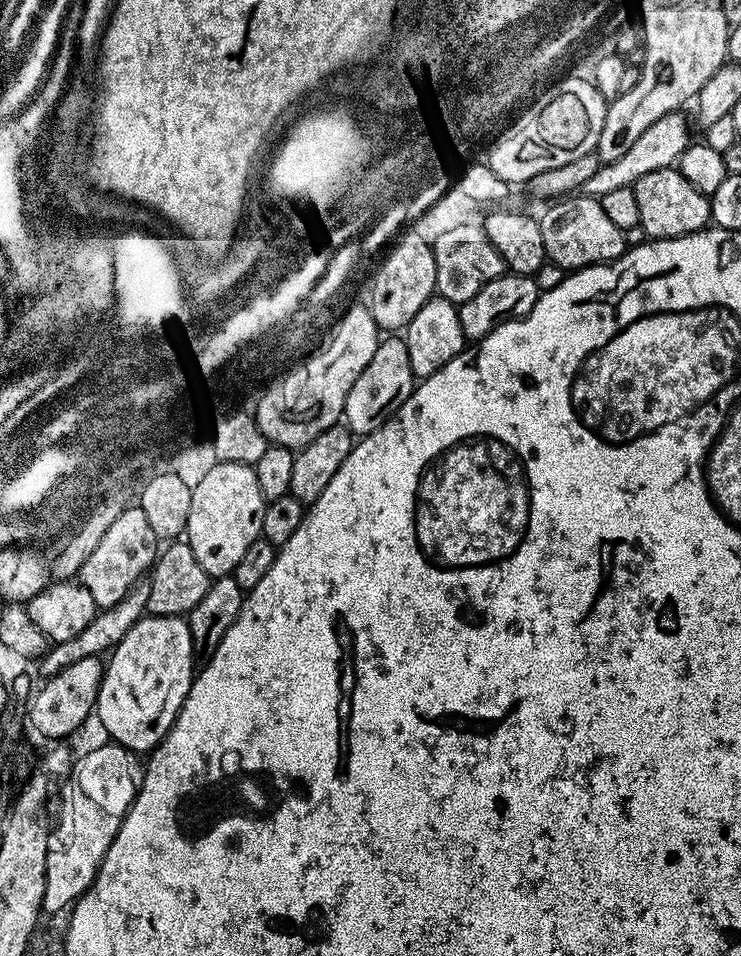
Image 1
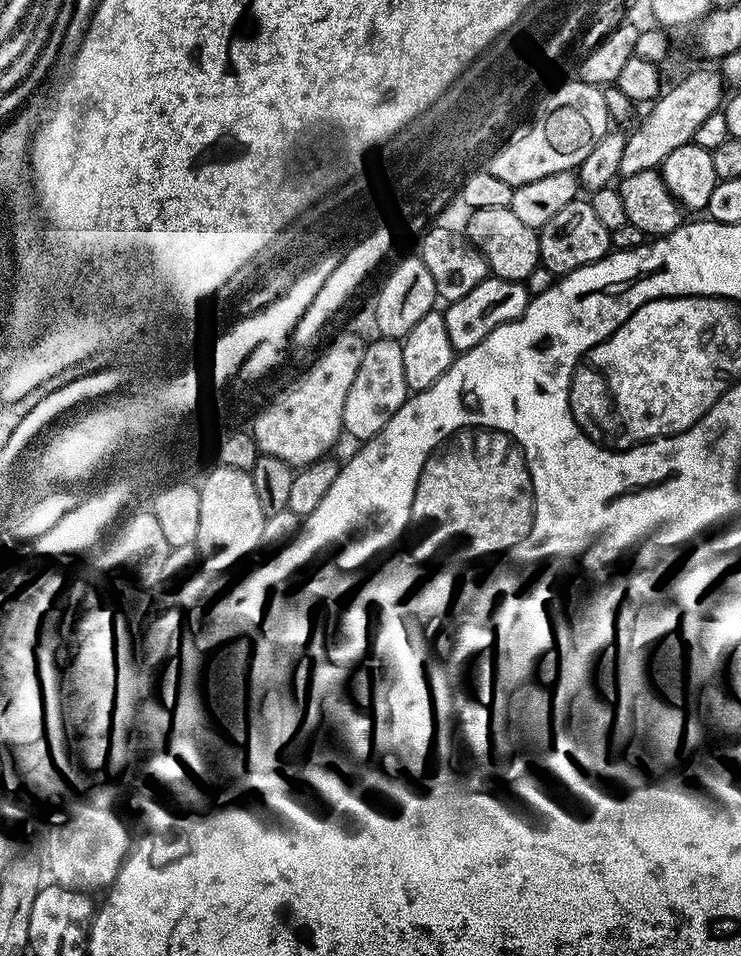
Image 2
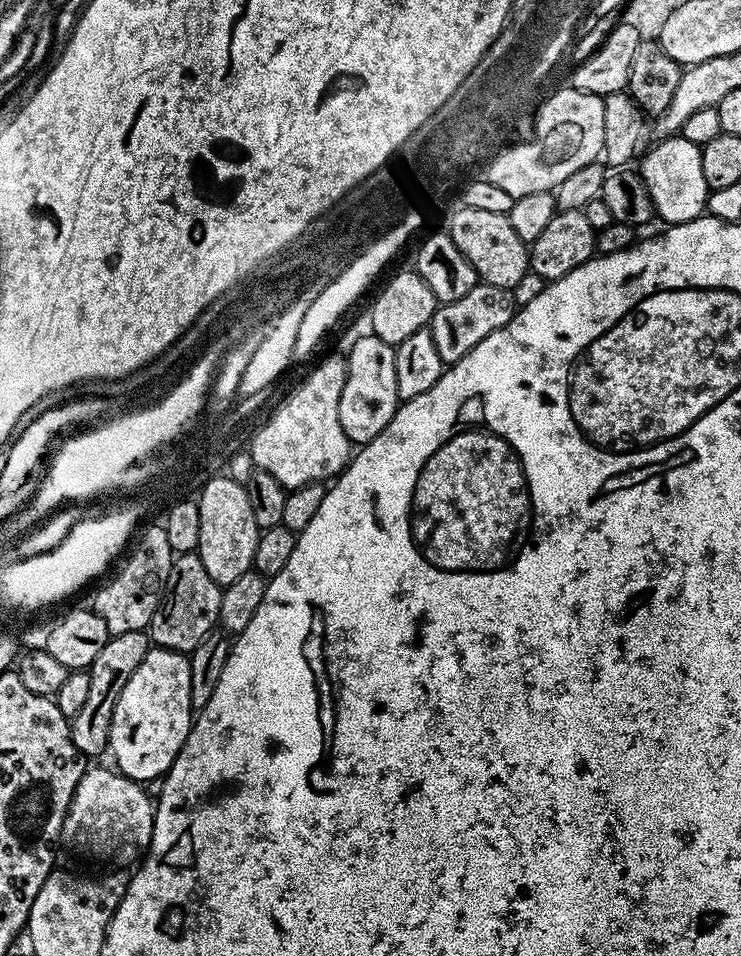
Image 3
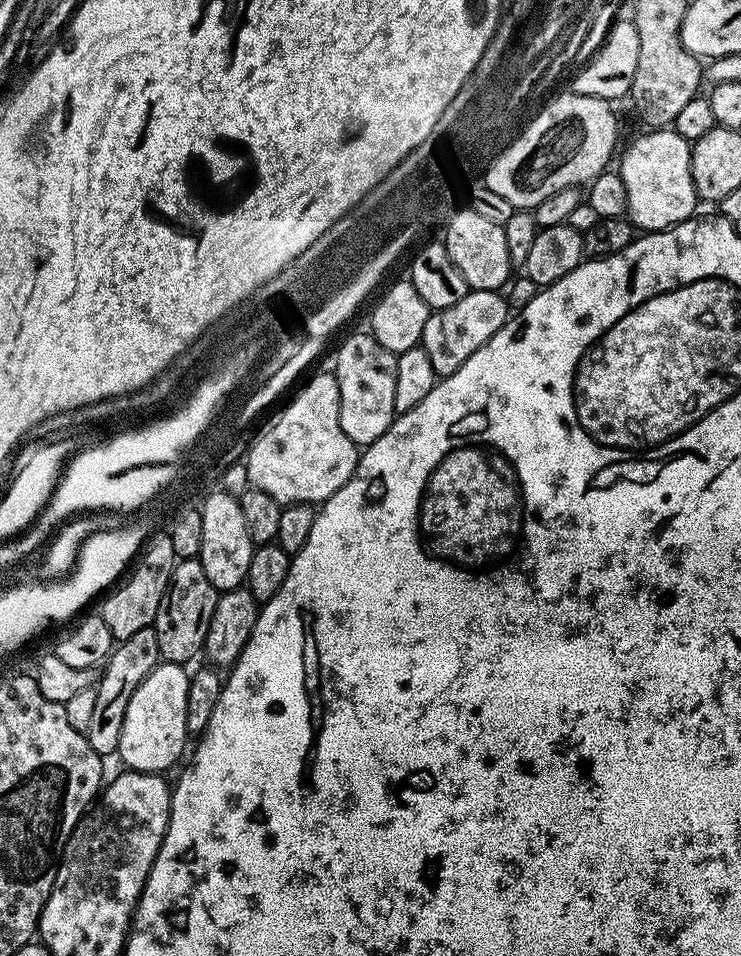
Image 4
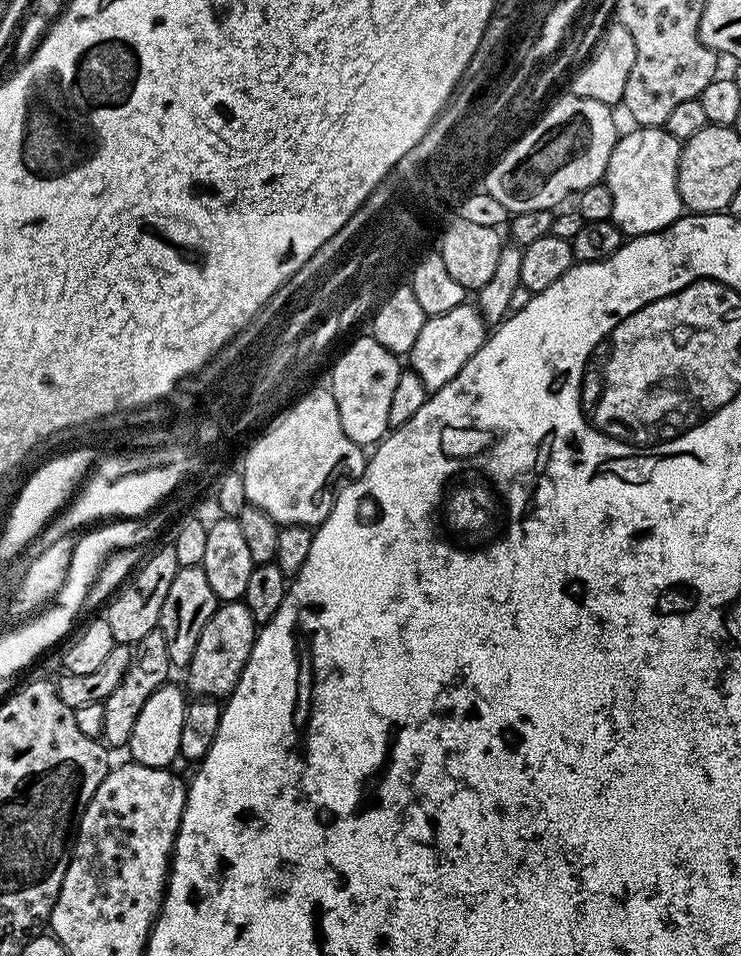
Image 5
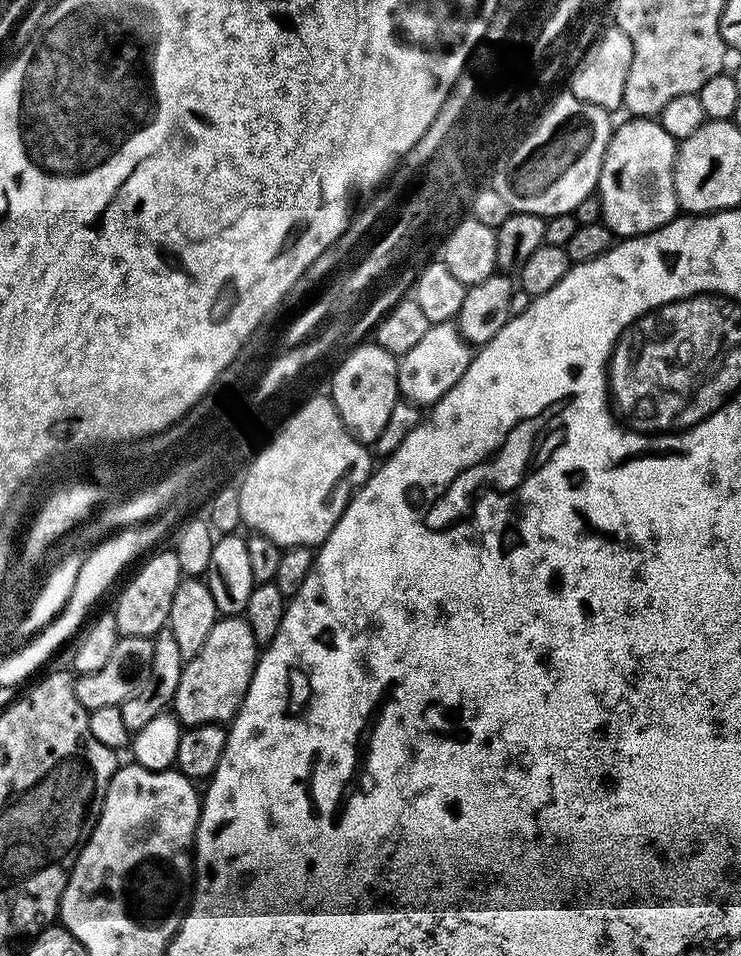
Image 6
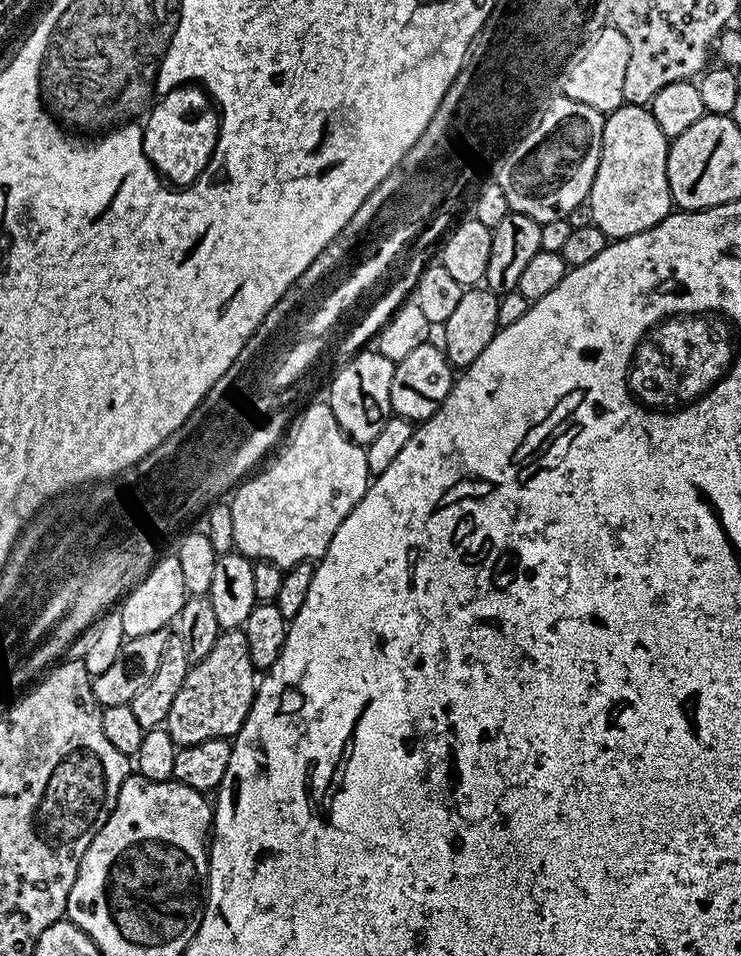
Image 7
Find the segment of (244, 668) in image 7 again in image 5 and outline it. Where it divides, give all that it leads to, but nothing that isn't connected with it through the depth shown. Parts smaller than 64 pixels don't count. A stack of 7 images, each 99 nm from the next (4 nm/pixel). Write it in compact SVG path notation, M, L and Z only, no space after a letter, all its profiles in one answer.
M243 600L217 603L214 614L210 614L210 622L202 626L202 638L198 638L194 658L190 658L188 663L187 691L196 698L228 697L234 686L238 686L238 678L250 658L257 631L257 622Z

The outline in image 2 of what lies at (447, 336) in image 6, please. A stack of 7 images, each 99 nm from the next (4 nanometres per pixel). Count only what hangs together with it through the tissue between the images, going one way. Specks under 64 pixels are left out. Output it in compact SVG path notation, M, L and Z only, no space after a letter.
M489 275L487 280L478 282L478 286L470 290L470 294L462 294L462 298L451 301L443 309L443 313L446 335L450 337L453 353L469 352L498 326L522 318L522 314L528 309L529 299L527 283L519 280L503 280Z

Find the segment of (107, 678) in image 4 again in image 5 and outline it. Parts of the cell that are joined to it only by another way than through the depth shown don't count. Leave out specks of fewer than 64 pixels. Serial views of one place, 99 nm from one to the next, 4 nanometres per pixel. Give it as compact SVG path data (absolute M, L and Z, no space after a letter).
M159 626L150 630L150 634L146 634L146 638L139 640L131 651L132 660L129 662L125 676L118 682L117 689L102 701L104 706L102 740L109 749L123 749L127 746L130 742L130 734L134 734L134 722L138 722L138 714L142 714L142 706L146 706L154 690L169 683L168 672L173 671L170 654L166 654L166 638L162 638L162 630Z

